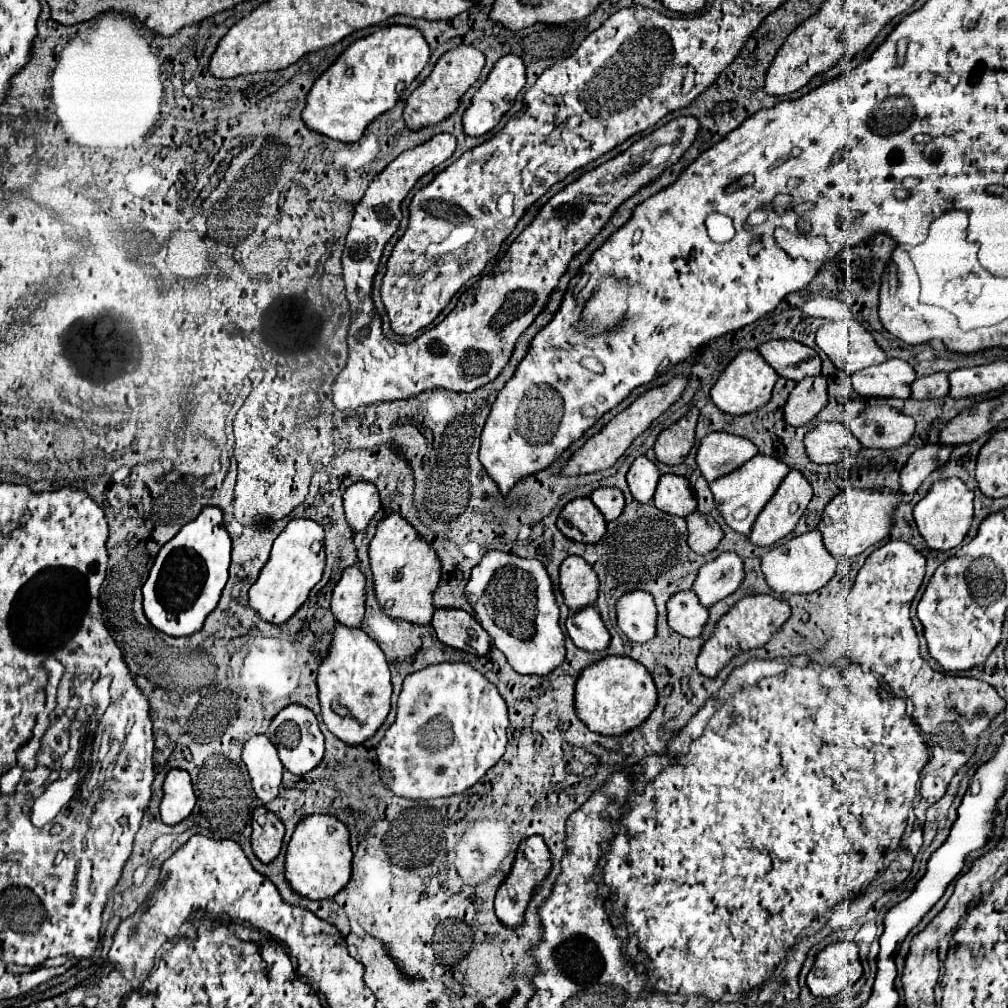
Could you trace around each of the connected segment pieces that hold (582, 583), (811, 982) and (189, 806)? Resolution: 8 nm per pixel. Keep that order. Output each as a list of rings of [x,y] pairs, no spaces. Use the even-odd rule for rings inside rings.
[[[570,555],[560,565],[560,589],[566,605],[578,611],[594,605],[598,595],[598,577],[592,567],[578,555]]]
[[[840,941],[818,953],[812,971],[808,973],[808,987],[814,997],[834,997],[854,985],[860,975],[862,965],[856,941]]]
[[[170,769],[170,773],[164,779],[164,797],[160,803],[162,821],[166,825],[180,823],[192,813],[194,803],[196,803],[196,795],[188,771]]]

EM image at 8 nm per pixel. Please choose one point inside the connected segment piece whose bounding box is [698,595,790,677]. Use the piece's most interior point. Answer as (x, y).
(750, 623)

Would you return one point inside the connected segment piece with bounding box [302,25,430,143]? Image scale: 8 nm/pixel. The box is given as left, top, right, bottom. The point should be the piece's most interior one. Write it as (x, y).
(340, 107)

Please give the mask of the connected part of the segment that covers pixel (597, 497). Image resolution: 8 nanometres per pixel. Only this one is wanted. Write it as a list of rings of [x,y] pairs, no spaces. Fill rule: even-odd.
[[[598,487],[592,491],[590,499],[600,509],[606,521],[614,521],[624,509],[624,495],[616,487]]]

